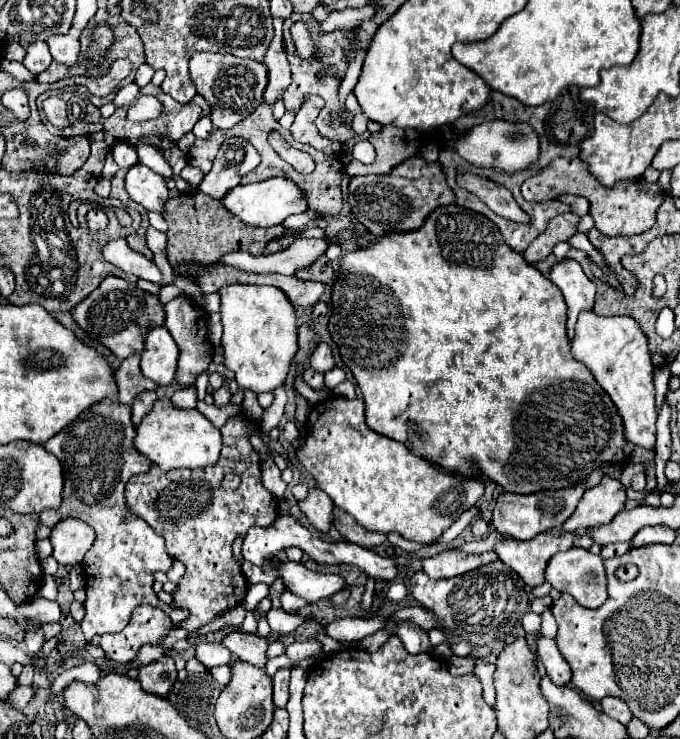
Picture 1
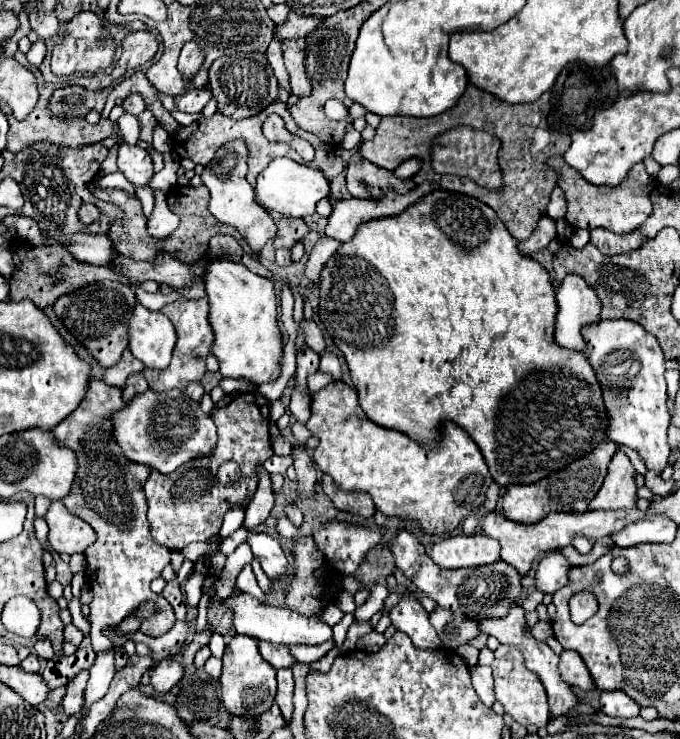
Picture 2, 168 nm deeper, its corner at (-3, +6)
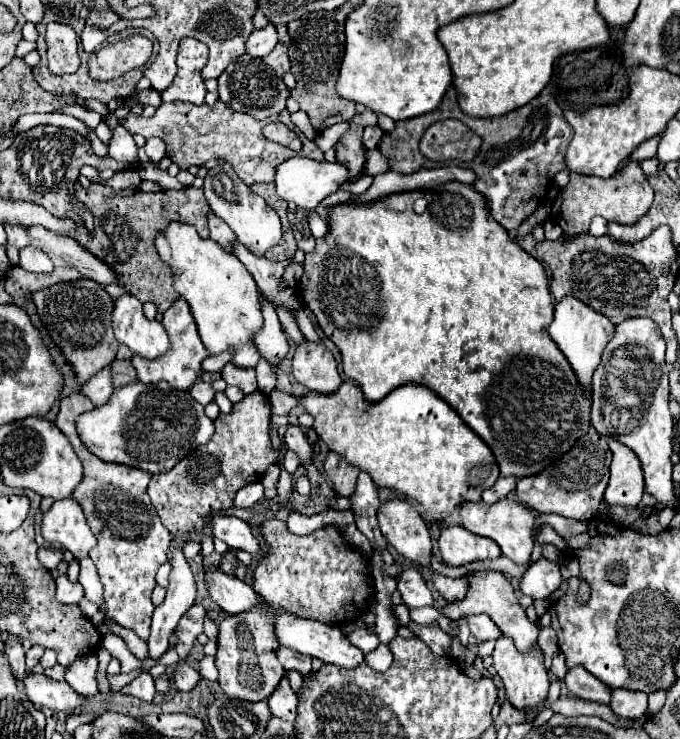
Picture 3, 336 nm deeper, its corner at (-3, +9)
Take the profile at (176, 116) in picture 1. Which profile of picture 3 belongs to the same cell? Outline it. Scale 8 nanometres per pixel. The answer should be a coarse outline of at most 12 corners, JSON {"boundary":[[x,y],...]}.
{"boundary":[[183,38],[163,102],[203,104],[209,48]]}

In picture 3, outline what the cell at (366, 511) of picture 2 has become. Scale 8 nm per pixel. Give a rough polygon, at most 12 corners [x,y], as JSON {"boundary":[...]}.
{"boundary":[[341,456],[325,458],[327,478],[337,496],[355,492],[357,468],[343,464]]}

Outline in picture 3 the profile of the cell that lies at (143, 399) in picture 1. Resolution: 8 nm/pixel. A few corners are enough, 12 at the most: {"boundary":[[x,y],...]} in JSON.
{"boundary":[[115,360],[113,386],[127,386],[137,380],[129,360]]}

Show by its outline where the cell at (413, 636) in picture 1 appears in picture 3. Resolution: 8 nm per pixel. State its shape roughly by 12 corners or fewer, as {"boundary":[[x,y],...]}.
{"boundary":[[415,568],[401,574],[397,590],[407,608],[433,604],[431,590]]}

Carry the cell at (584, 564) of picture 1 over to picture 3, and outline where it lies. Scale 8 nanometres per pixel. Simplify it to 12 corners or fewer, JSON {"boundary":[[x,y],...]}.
{"boundary":[[539,558],[523,578],[521,592],[549,598],[561,584],[559,564]]}

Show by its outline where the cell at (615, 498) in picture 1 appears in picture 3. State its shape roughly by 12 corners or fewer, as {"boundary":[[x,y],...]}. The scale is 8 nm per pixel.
{"boundary":[[613,438],[603,502],[637,508],[645,490],[639,458]]}

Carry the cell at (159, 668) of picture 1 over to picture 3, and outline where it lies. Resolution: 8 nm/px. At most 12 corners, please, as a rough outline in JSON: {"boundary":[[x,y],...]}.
{"boundary":[[181,662],[171,674],[177,690],[191,690],[201,678],[187,662]]}

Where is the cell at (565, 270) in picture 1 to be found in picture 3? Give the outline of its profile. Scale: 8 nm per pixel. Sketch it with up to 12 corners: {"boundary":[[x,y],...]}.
{"boundary":[[563,296],[547,334],[591,388],[615,326]]}

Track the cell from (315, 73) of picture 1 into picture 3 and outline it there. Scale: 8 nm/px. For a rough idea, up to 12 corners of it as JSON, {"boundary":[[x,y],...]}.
{"boundary":[[277,26],[279,44],[265,62],[279,78],[291,70],[287,26]]}

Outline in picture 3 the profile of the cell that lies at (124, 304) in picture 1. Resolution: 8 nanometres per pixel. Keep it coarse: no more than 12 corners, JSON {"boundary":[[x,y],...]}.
{"boundary":[[87,278],[35,294],[81,384],[115,360],[115,300]]}

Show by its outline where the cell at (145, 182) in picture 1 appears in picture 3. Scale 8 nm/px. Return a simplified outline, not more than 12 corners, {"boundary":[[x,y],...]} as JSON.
{"boundary":[[123,126],[113,130],[109,156],[123,164],[139,162],[133,136]]}

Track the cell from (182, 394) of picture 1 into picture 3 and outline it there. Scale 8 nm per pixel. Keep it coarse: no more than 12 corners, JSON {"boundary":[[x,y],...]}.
{"boundary":[[197,380],[189,390],[201,406],[213,400],[211,384]]}

